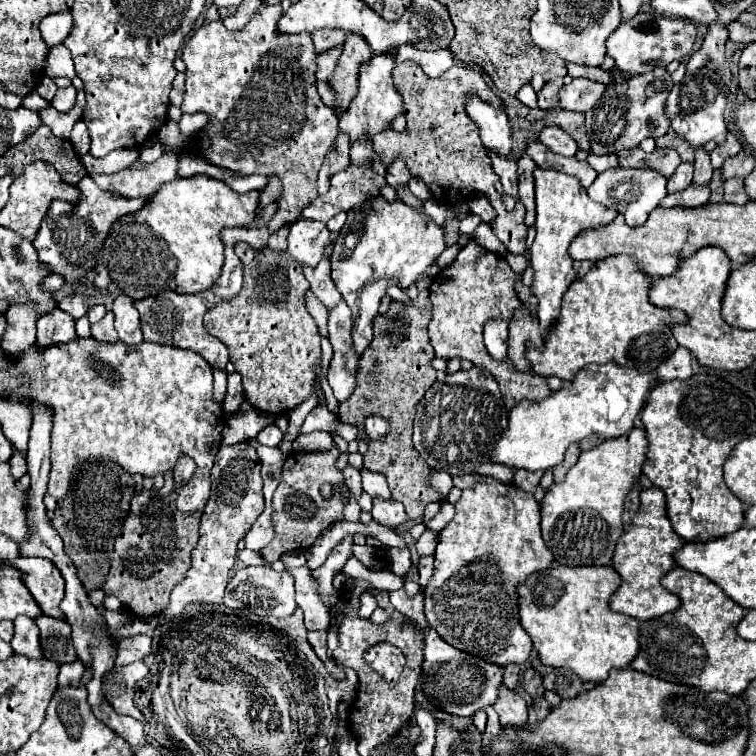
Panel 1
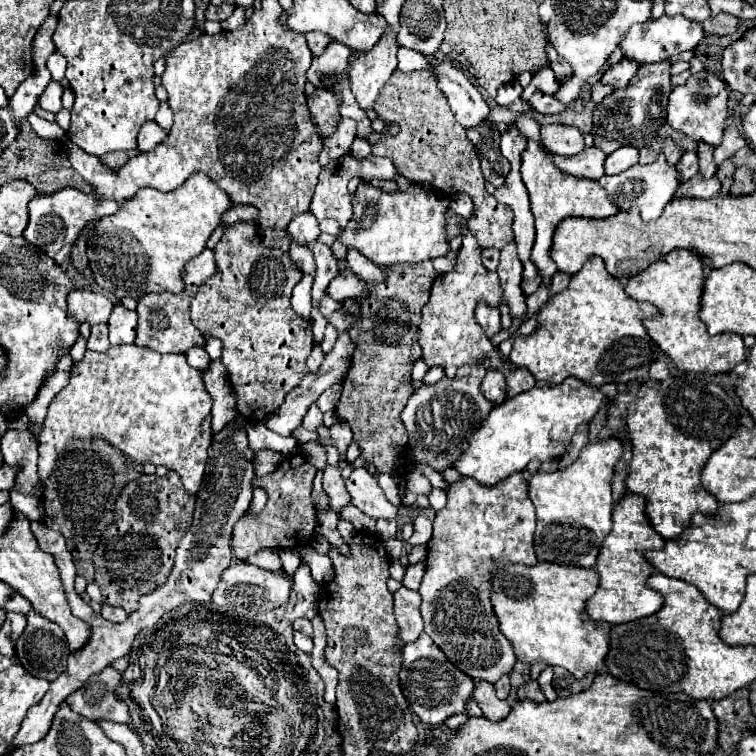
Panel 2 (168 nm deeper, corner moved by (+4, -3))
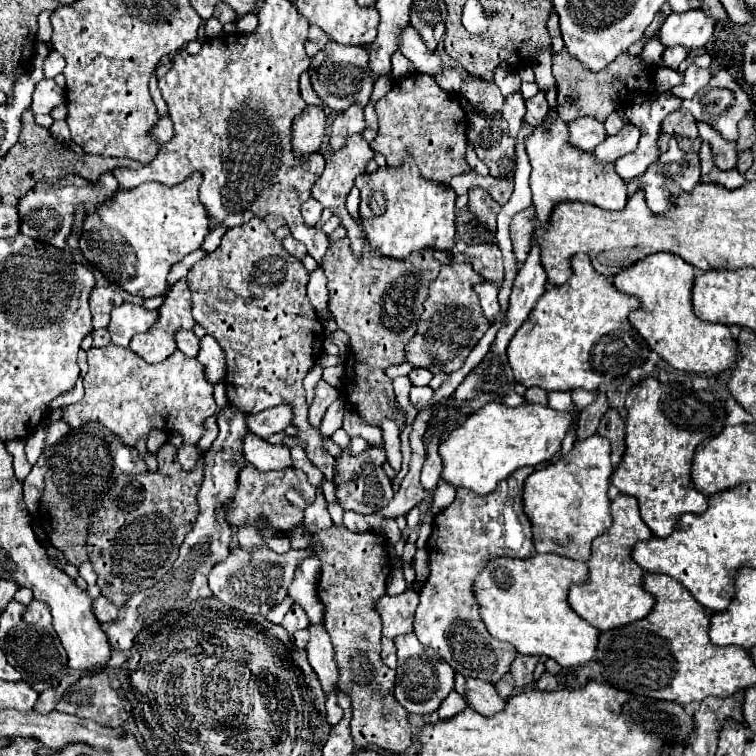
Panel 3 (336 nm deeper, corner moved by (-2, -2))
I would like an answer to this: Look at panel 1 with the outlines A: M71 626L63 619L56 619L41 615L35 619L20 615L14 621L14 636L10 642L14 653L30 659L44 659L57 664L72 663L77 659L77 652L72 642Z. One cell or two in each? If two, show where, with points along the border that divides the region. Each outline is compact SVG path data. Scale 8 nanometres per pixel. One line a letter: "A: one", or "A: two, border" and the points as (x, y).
A: two, border (34, 619), (34, 623), (39, 629), (39, 644), (44, 657)

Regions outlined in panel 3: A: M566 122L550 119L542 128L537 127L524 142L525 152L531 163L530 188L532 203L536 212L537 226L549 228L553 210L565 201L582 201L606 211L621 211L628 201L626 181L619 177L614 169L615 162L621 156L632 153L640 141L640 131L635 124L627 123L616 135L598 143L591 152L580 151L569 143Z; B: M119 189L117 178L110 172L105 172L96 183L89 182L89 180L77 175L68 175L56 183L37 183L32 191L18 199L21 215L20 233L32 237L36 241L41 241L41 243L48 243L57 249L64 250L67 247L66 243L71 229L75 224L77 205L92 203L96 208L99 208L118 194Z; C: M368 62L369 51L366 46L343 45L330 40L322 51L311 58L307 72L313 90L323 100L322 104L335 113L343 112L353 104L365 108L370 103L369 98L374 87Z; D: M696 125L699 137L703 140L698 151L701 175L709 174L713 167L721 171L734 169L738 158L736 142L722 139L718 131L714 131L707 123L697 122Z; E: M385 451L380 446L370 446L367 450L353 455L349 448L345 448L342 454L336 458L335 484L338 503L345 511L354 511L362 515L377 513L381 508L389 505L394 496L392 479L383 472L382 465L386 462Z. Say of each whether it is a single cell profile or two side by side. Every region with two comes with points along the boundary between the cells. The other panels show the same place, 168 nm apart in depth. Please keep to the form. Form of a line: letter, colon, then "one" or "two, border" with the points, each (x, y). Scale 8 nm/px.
A: two, border (589, 153), (600, 165), (613, 166)
B: one
C: one
D: two, border (703, 141), (710, 147), (714, 166)
E: one

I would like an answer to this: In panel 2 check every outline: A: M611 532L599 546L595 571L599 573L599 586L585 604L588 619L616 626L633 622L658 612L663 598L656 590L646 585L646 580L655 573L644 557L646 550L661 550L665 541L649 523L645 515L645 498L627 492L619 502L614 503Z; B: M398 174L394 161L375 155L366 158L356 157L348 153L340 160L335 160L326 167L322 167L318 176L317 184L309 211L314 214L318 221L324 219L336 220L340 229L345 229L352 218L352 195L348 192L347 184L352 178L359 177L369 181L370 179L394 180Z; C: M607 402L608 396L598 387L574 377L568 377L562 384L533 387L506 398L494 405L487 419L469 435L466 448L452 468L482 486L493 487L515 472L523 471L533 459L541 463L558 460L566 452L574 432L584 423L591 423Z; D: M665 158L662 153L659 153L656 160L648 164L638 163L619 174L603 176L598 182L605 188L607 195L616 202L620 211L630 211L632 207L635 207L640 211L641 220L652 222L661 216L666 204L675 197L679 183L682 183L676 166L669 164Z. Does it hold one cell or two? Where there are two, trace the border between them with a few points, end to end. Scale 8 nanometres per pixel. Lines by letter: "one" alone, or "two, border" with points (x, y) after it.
A: one
B: one
C: one
D: one

